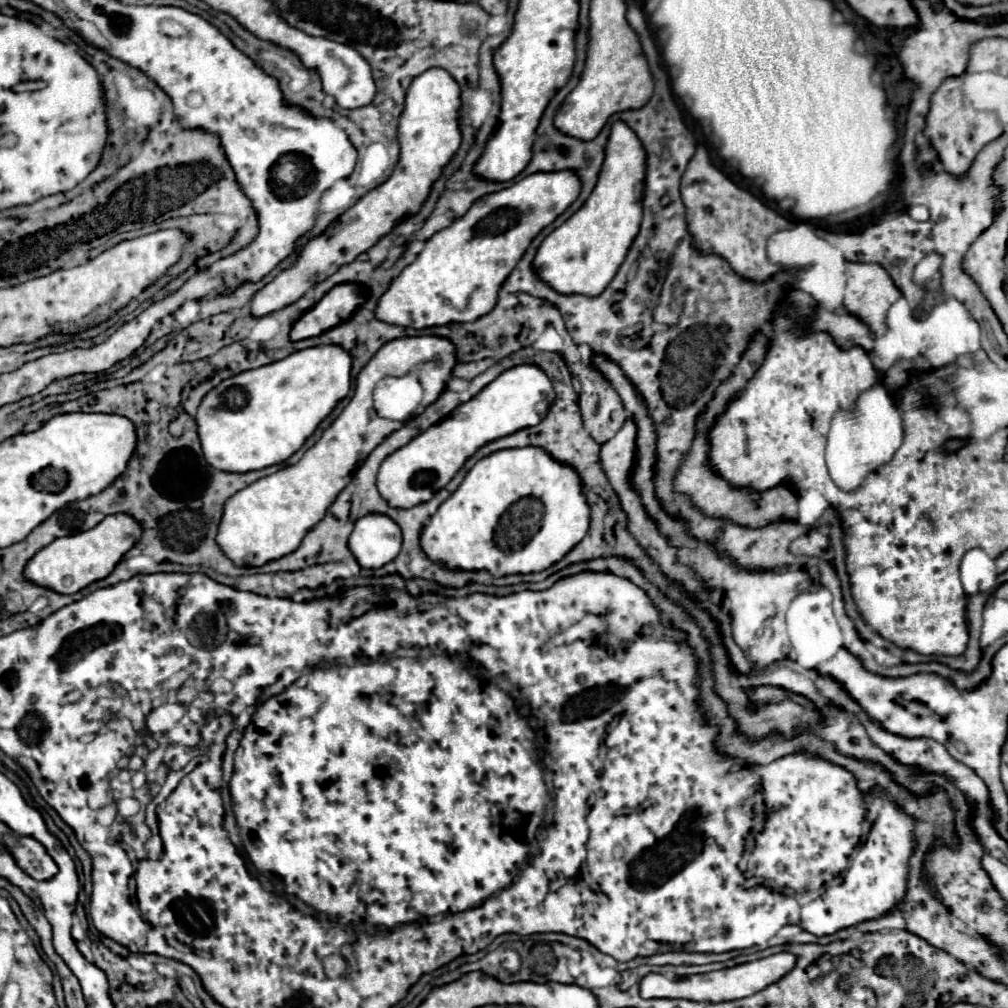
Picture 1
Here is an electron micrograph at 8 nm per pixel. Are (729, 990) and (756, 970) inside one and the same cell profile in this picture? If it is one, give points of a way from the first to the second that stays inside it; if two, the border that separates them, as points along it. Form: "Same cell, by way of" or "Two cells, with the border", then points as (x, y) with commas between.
Same cell, by way of (744, 980)

